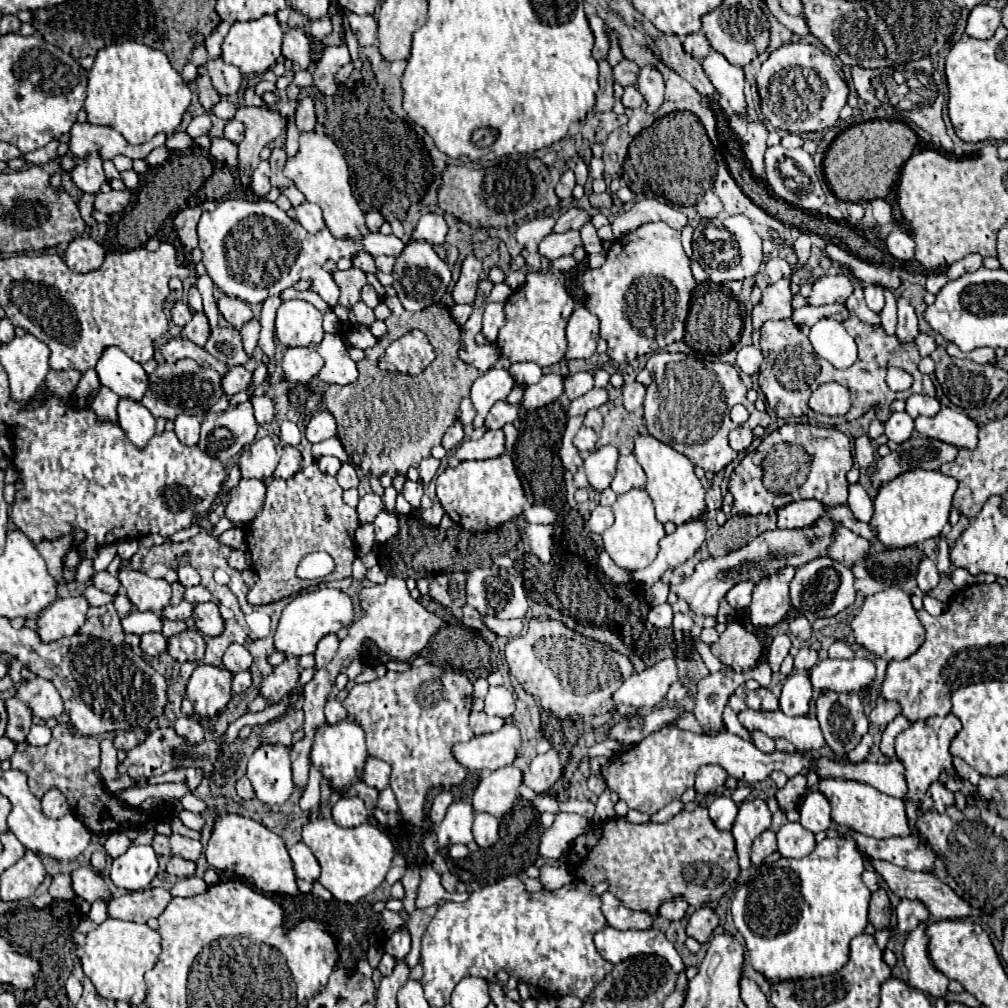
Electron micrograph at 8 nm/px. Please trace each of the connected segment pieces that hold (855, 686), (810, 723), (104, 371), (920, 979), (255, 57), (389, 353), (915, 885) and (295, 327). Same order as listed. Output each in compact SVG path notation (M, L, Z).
M824 658L810 670L810 682L814 690L850 692L862 690L876 678L876 666L866 658L852 660L832 660Z
M742 710L738 712L740 724L748 732L764 732L770 738L786 738L790 740L800 752L816 750L826 746L824 736L820 732L816 716L784 716L784 712L764 712L764 710Z
M118 346L104 348L100 360L96 362L96 372L102 386L108 386L118 396L132 396L132 400L142 400L148 388L148 374L142 364L126 356Z
M920 922L908 934L908 938L904 942L904 964L908 968L908 974L910 974L908 984L912 988L918 988L926 994L940 998L946 994L948 978L942 972L938 972L930 960L926 928L928 928L928 924Z
M266 14L258 20L248 20L248 22L234 22L222 44L222 60L238 66L244 74L266 72L276 64L278 56L282 54L282 38L284 30L274 14Z
M412 330L386 348L380 358L380 368L400 374L420 374L428 364L432 364L434 358L436 354L426 334Z
M872 860L872 866L876 868L876 872L884 878L884 882L888 884L888 888L898 896L898 898L908 898L908 900L920 900L930 916L934 920L946 920L946 918L964 918L964 916L978 916L980 912L976 912L966 900L960 900L952 888L948 888L944 882L940 882L934 874L930 872L912 872L900 866L894 866L890 862L882 862L882 860Z
M286 300L276 312L276 336L284 346L316 346L324 338L322 314L304 300Z

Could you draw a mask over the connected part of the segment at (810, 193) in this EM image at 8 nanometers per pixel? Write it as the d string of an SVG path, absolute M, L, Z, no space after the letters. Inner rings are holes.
M780 144L770 146L766 150L764 168L766 168L766 182L772 186L776 196L786 200L788 204L792 204L796 208L802 208L802 210L818 210L824 204L826 196L824 196L824 190L822 190L822 182L816 176L812 156L806 154L802 148L788 150L788 148L780 146Z

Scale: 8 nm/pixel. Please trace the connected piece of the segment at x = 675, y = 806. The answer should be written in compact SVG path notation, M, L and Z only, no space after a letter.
M672 802L672 804L668 804L666 808L662 808L660 812L656 812L654 816L652 816L652 822L668 822L668 820L672 820L678 812L682 812L684 810L684 802Z

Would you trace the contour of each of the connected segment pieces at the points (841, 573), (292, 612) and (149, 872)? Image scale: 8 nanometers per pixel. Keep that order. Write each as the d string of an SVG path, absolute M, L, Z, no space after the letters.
M820 556L810 560L808 564L800 566L796 570L794 580L790 582L790 598L792 598L792 606L806 616L810 622L814 622L816 618L830 618L836 616L838 612L842 612L844 608L848 608L854 602L856 590L854 590L854 576L852 570L846 568L842 562L836 562L828 556Z
M318 588L318 590L302 590L292 598L292 602L282 610L276 634L274 634L274 646L284 656L304 656L314 654L316 644L322 636L338 632L342 626L352 624L352 600L336 590L336 588Z
M130 846L126 854L114 858L110 880L120 890L144 890L158 874L158 860L152 846Z

